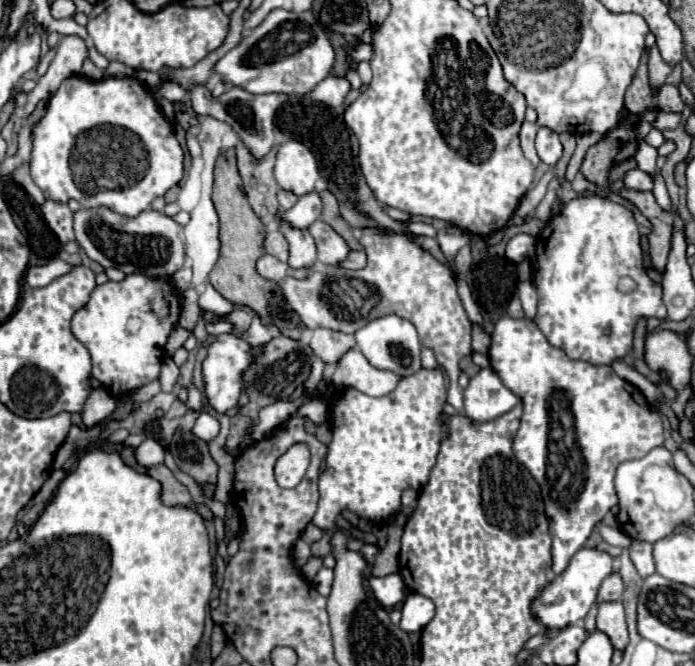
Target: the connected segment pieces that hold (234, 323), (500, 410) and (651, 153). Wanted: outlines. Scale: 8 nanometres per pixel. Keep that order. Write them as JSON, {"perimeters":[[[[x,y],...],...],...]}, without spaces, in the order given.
{"perimeters":[[[[233,310],[231,314],[225,314],[225,316],[221,316],[225,322],[229,322],[231,324],[231,334],[233,336],[243,336],[247,330],[249,330],[249,326],[251,326],[251,314],[249,312],[245,312],[245,310]]],[[[491,368],[479,370],[463,392],[465,414],[473,422],[487,422],[517,406],[519,398],[503,386],[499,376]]],[[[643,140],[639,142],[639,148],[635,152],[635,160],[639,164],[639,170],[647,172],[651,178],[655,178],[657,174],[657,166],[655,166],[655,160],[657,160],[657,150],[651,148],[649,144],[645,144]]]]}

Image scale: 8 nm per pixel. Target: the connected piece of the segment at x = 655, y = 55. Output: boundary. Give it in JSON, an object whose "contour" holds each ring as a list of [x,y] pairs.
{"contour":[[[653,46],[651,52],[649,52],[649,80],[651,80],[651,86],[659,88],[667,80],[669,74],[671,74],[671,66],[661,58],[659,50]]]}

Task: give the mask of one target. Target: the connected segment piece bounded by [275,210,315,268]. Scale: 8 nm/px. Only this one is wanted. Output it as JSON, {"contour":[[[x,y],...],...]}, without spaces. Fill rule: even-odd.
{"contour":[[[283,210],[275,216],[279,224],[279,232],[289,242],[289,266],[291,268],[311,268],[315,264],[315,244],[307,230],[291,228],[291,224],[283,224]]]}

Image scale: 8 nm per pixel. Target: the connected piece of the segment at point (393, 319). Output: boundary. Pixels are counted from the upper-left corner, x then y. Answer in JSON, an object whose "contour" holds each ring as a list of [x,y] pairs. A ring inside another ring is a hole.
{"contour":[[[383,316],[373,322],[369,322],[365,328],[355,332],[357,348],[365,354],[371,366],[387,372],[395,372],[397,376],[405,378],[421,370],[421,344],[419,344],[419,334],[417,328],[399,316]]]}

